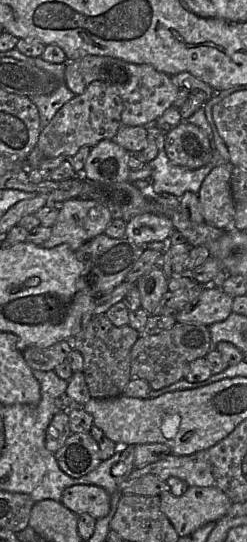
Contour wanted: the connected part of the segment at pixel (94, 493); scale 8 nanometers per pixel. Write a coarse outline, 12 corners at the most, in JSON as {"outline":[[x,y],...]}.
{"outline":[[95,485],[64,490],[61,503],[76,515],[108,515],[110,494]]}

